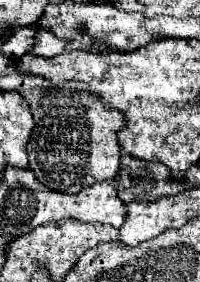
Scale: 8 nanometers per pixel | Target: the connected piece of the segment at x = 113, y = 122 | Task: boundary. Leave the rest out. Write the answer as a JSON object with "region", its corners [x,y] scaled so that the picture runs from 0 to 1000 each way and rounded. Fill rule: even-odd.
{"region":[[[125,270],[85,312],[135,348],[155,397],[185,404],[175,454],[135,518],[145,596],[255,674],[385,688],[435,660],[515,638],[565,638],[605,582],[605,525],[585,468],[625,454],[625,404],[575,383],[535,383],[485,340],[455,333],[425,291],[325,291],[305,305],[255,298],[205,270]],[[285,397],[285,411],[215,404]]]}

